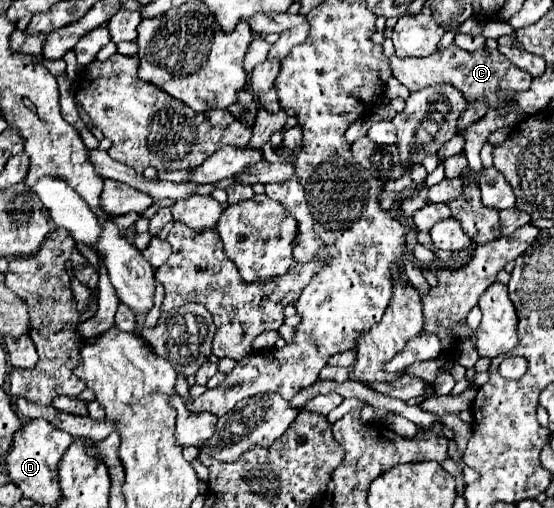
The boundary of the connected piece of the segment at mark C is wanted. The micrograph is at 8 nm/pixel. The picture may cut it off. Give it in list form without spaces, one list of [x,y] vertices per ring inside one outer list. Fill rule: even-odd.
[[[451,44],[449,48],[437,50],[427,58],[391,56],[389,68],[393,76],[401,84],[405,84],[411,92],[425,88],[427,84],[443,84],[443,80],[451,80],[451,84],[455,84],[455,88],[459,88],[463,96],[467,96],[467,100],[475,100],[475,96],[487,96],[487,104],[491,104],[491,108],[499,102],[499,98],[527,90],[533,80],[531,74],[513,66],[511,60],[507,60],[499,50],[481,48],[475,52],[467,52],[463,48],[457,48],[455,44]]]

